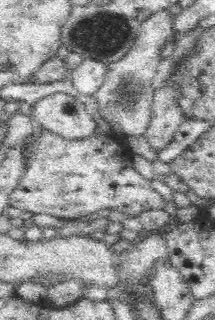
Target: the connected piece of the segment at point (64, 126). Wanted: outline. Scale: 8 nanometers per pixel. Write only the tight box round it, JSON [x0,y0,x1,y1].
[30,92,96,139]

